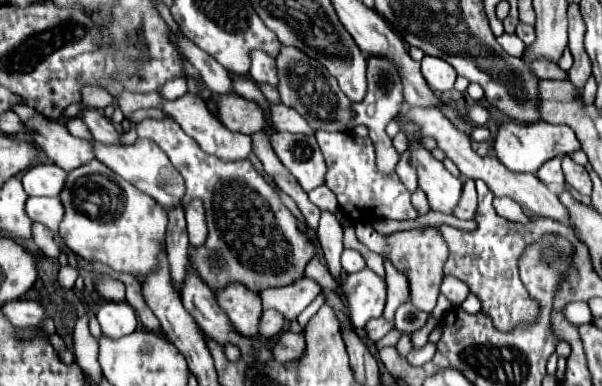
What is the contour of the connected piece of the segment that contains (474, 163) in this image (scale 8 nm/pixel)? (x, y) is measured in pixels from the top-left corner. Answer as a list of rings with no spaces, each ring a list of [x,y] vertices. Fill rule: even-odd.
[[[410,107],[408,113],[400,115],[398,117],[400,123],[414,123],[418,127],[418,137],[420,139],[426,139],[426,137],[432,137],[436,141],[436,145],[446,153],[448,159],[452,159],[456,163],[456,167],[460,169],[462,177],[470,177],[470,179],[482,179],[490,191],[496,195],[496,197],[512,197],[518,205],[522,205],[522,211],[528,215],[528,217],[534,217],[534,215],[540,215],[540,217],[550,217],[550,219],[556,219],[556,221],[564,221],[566,225],[568,219],[566,219],[566,209],[562,207],[562,203],[558,201],[558,195],[552,193],[542,181],[536,179],[536,175],[530,175],[530,173],[514,173],[510,169],[506,169],[496,157],[488,155],[488,157],[480,157],[472,145],[470,145],[470,137],[456,129],[456,125],[440,111],[440,107]]]

